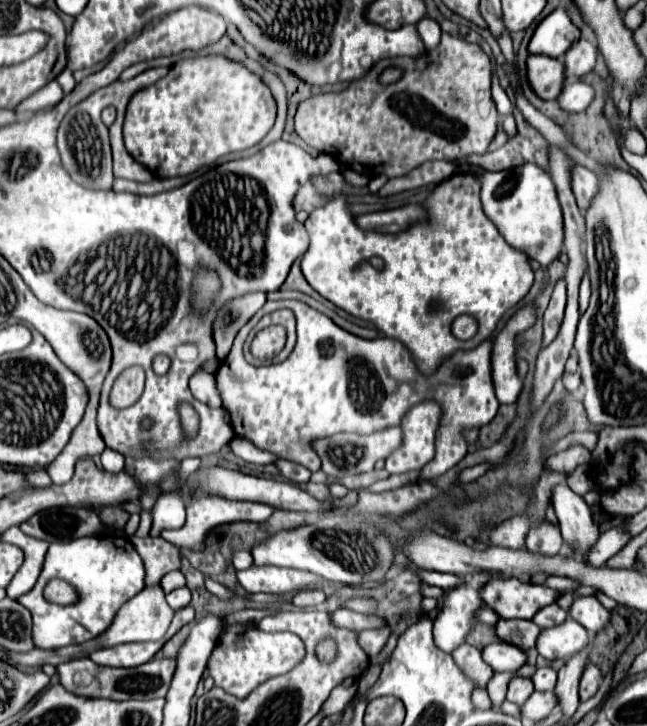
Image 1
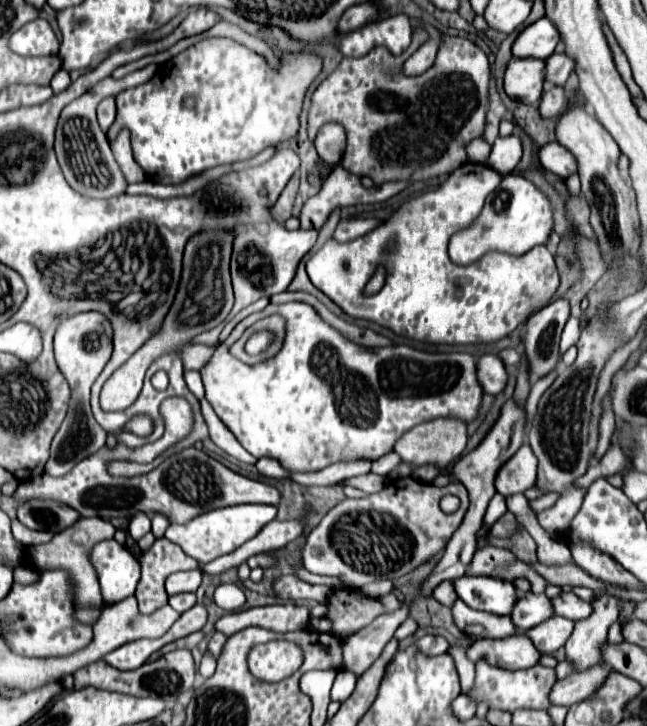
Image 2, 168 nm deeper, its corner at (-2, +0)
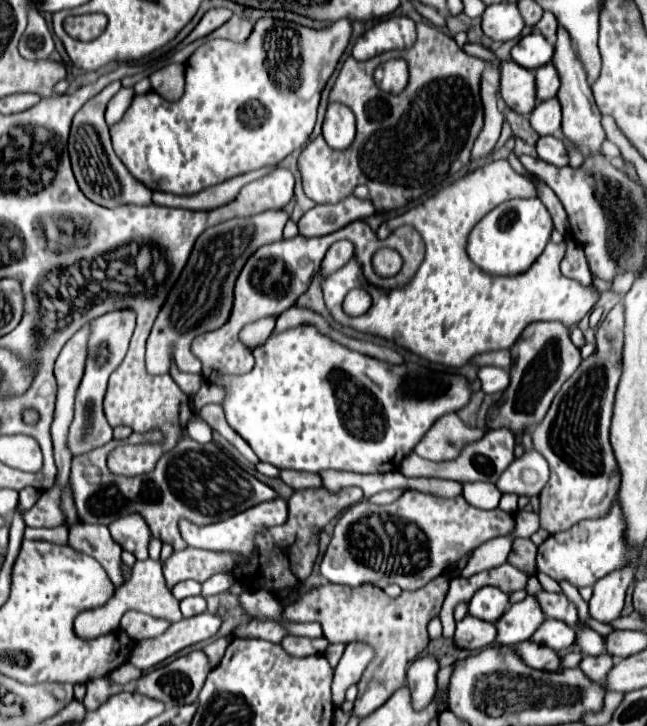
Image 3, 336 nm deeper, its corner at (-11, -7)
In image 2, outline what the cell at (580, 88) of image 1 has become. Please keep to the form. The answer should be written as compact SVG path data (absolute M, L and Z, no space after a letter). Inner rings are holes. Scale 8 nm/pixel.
M546 87L546 91L542 93L542 103L538 107L538 111L542 113L542 117L558 117L566 107L566 95L562 87Z

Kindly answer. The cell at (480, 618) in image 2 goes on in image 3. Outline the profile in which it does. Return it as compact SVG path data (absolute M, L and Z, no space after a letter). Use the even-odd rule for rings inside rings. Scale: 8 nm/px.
M465 616L463 620L457 622L455 644L459 648L479 650L479 648L495 644L495 640L497 640L497 628L491 622L479 620L475 616Z

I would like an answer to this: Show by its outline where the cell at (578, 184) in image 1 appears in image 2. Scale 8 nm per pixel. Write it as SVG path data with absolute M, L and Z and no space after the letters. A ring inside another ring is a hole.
M552 141L538 149L540 165L552 173L558 173L562 179L566 179L570 173L576 173L576 161L570 151L566 151L560 143Z

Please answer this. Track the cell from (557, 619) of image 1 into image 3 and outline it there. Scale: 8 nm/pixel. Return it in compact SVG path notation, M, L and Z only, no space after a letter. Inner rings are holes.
M527 596L525 600L511 604L511 608L501 616L495 626L499 628L497 642L499 644L517 644L523 640L529 640L533 632L543 624L547 616L543 614L539 602L535 596Z

